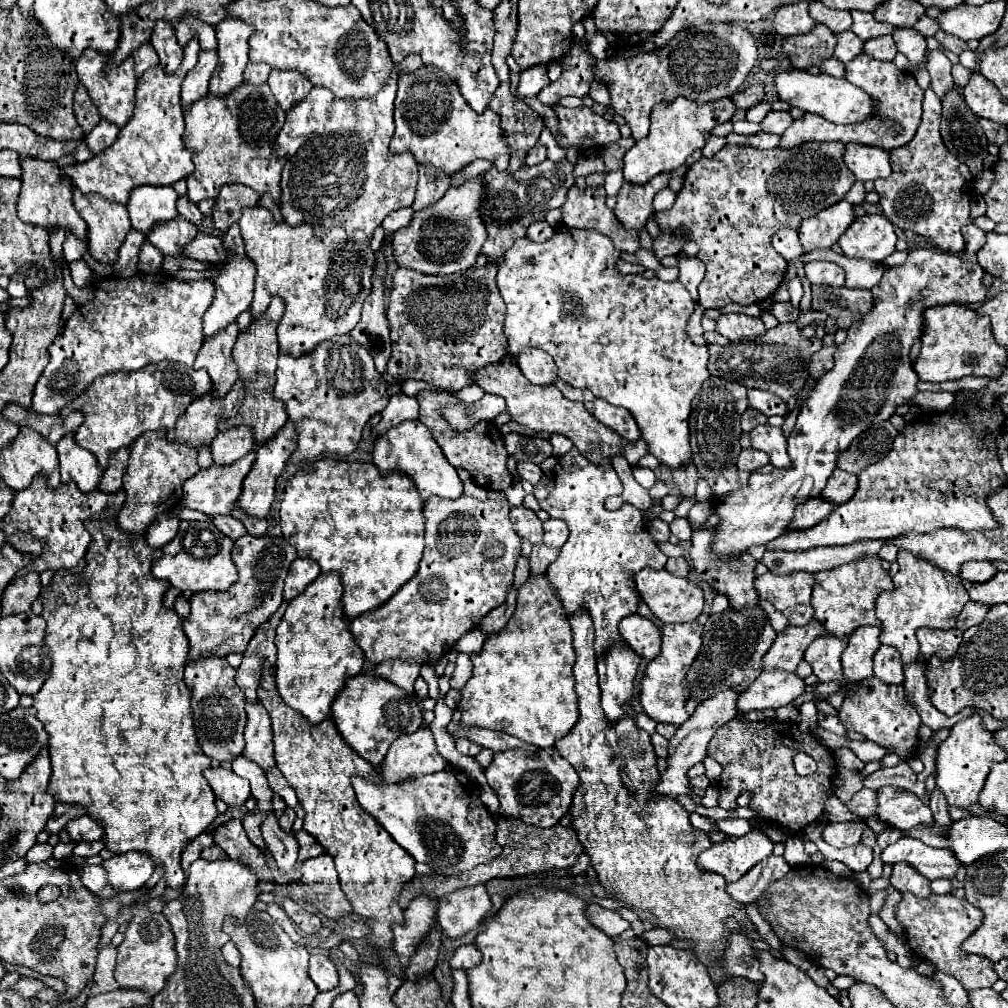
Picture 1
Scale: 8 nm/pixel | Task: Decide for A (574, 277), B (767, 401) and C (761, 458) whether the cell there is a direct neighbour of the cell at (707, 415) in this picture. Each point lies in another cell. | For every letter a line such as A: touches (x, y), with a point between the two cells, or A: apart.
A: touches (688, 420)
B: touches (747, 398)
C: touches (736, 464)

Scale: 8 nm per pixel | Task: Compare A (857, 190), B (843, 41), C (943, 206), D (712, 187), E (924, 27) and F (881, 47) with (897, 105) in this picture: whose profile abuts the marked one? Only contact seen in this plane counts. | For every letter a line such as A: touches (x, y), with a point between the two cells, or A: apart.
A: apart
B: touches (853, 58)
C: touches (918, 125)
D: touches (811, 141)
E: apart
F: touches (876, 58)

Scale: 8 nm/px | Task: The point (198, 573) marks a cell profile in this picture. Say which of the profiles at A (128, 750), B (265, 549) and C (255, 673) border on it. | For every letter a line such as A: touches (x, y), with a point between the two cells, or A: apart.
A: touches (157, 576)
B: touches (231, 584)
C: apart

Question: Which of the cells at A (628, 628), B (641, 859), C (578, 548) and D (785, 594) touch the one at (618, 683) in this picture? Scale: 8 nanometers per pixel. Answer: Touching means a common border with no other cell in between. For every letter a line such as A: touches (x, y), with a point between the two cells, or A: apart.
A: touches (635, 652)
B: touches (599, 699)
C: touches (611, 648)
D: apart

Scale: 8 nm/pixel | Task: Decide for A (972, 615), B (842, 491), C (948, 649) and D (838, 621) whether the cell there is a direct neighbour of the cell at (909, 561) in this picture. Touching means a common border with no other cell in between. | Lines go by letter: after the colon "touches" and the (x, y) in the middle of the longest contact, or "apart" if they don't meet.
A: touches (959, 613)
B: apart
C: touches (927, 627)
D: touches (876, 599)

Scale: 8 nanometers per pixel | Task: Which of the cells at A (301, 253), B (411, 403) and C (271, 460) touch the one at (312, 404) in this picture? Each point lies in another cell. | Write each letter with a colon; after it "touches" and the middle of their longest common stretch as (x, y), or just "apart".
A: touches (315, 348)
B: touches (386, 405)
C: touches (296, 437)

